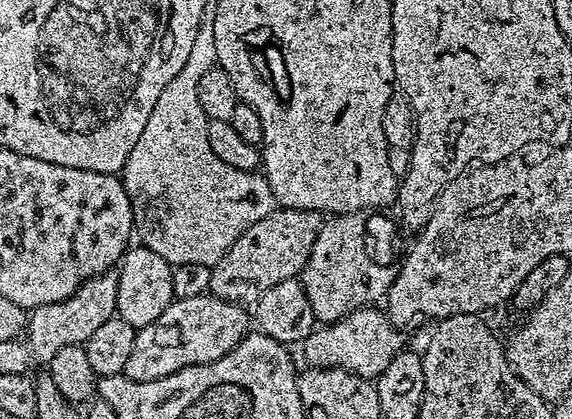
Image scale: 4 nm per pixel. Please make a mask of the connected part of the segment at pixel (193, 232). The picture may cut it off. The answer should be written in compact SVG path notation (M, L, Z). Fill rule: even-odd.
M204 16L197 28L197 36L193 39L193 48L189 51L189 60L185 60L185 68L173 76L169 84L165 84L165 92L157 96L157 108L149 116L147 130L141 132L137 144L133 144L133 152L129 152L129 160L121 171L123 187L128 196L136 203L155 202L147 210L151 219L144 228L142 245L149 247L157 256L161 256L170 266L181 264L205 264L215 266L231 245L257 220L265 220L265 216L277 209L273 190L269 188L262 173L233 168L219 159L209 148L207 124L209 119L201 112L201 103L197 101L197 80L205 76L205 72L216 69L217 44L213 44L213 24L210 17Z

